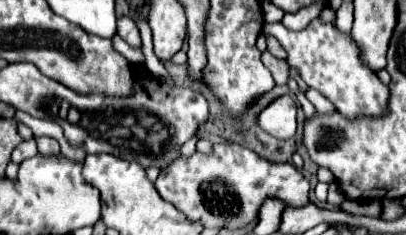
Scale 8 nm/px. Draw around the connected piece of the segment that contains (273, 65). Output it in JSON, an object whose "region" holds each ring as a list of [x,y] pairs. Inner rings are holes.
{"region":[[[265,51],[265,53],[261,55],[261,61],[263,61],[263,65],[271,71],[271,75],[273,75],[273,79],[275,79],[277,85],[285,85],[285,83],[289,81],[289,71],[291,71],[291,67],[289,67],[289,63],[287,63],[285,59],[277,59],[277,57],[273,57],[269,51]]]}

